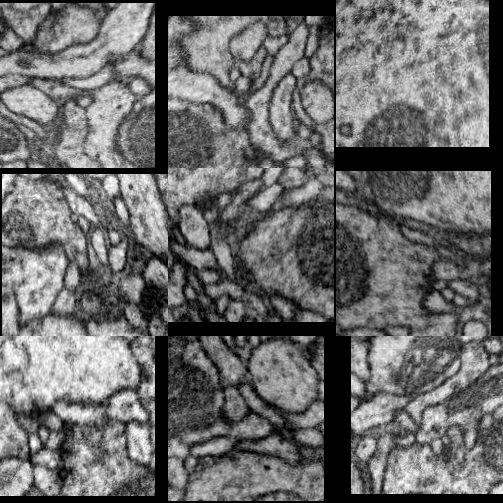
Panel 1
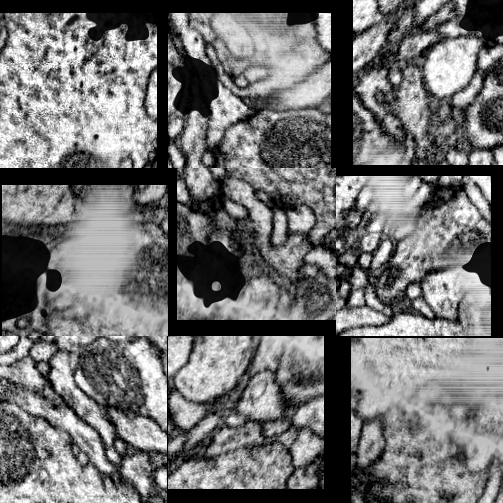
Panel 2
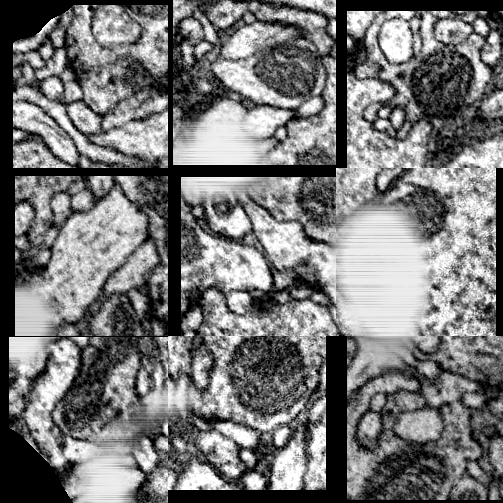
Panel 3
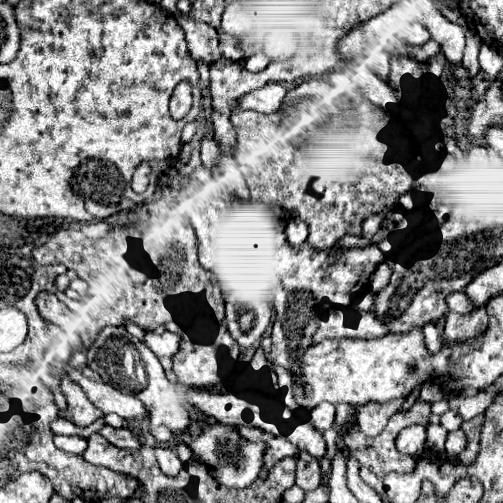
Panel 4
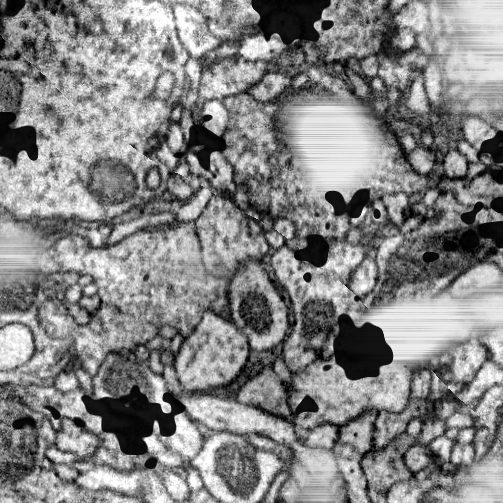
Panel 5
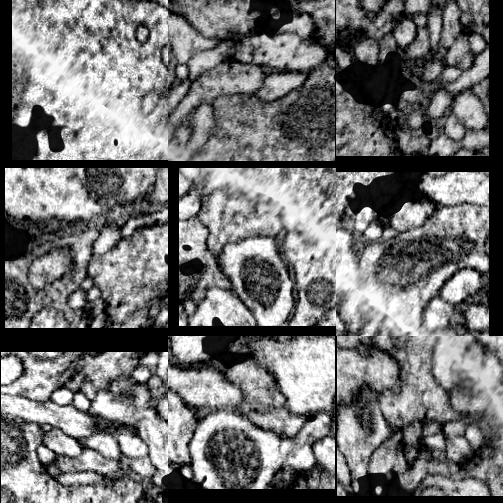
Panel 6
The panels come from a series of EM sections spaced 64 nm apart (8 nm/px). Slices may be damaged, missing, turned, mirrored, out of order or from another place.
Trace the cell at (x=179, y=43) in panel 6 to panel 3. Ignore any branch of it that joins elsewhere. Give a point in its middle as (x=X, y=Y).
(x=448, y=385)

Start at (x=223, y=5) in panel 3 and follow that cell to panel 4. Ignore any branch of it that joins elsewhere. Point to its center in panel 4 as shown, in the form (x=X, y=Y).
(x=124, y=439)

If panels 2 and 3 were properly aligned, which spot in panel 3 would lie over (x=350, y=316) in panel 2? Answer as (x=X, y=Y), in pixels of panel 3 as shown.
(x=132, y=275)

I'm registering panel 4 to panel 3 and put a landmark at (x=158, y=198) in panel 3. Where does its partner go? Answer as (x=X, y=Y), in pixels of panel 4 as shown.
(x=294, y=365)

